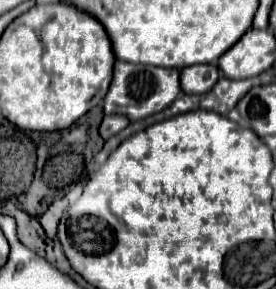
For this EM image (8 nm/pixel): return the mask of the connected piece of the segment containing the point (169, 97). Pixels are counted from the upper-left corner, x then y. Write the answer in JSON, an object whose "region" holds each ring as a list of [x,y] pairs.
{"region":[[[117,60],[113,82],[111,82],[107,98],[105,98],[107,100],[105,112],[107,114],[125,114],[131,122],[135,122],[135,120],[141,120],[145,116],[161,112],[163,108],[173,104],[173,100],[179,94],[181,94],[179,70],[145,66],[145,64],[131,64],[131,62]]]}

